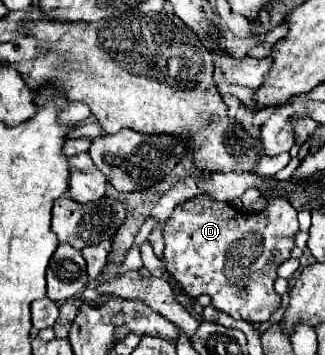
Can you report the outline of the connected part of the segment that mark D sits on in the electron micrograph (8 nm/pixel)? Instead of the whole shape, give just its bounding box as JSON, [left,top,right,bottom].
[164,197,298,325]

